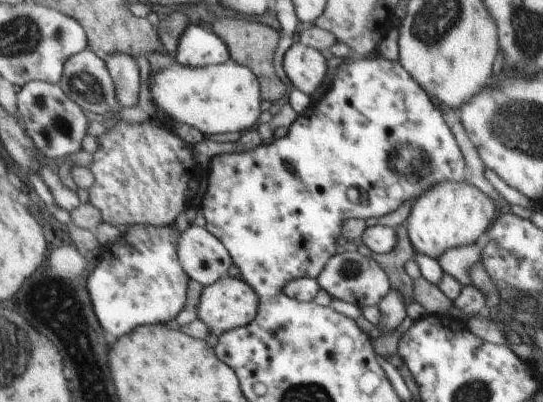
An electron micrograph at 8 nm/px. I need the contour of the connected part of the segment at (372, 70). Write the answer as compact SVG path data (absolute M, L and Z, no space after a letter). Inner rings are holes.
M378 53L369 56L341 58L335 70L330 89L319 100L312 100L308 108L300 113L288 128L285 137L269 141L251 150L218 154L209 161L207 188L199 209L206 218L206 229L225 245L226 251L243 275L243 280L257 292L260 302L264 303L282 294L282 286L296 278L316 279L322 273L327 261L335 254L336 239L340 235L341 225L349 219L381 218L401 206L405 200L415 200L425 189L430 189L439 181L469 181L465 159L445 123L441 111L420 84L401 66L399 61L389 61Z

